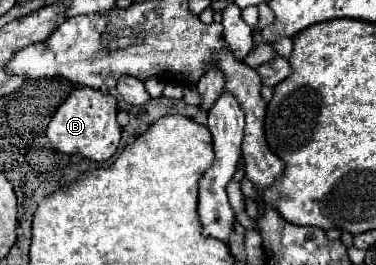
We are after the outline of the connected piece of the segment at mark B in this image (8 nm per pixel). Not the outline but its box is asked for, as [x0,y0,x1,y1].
[45,87,121,163]

